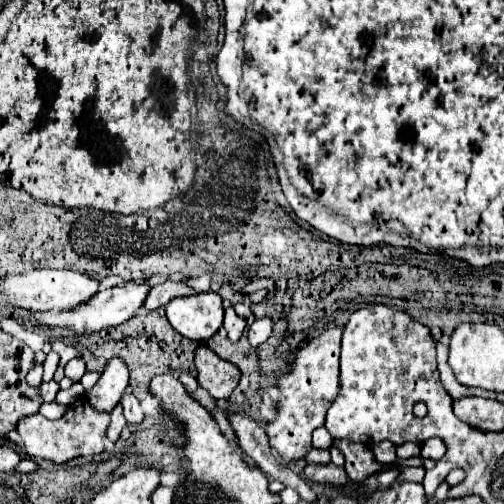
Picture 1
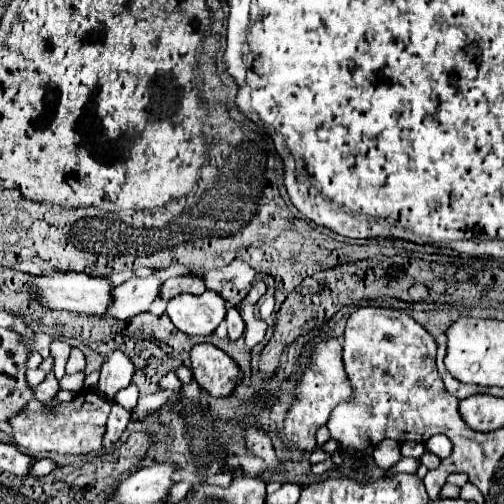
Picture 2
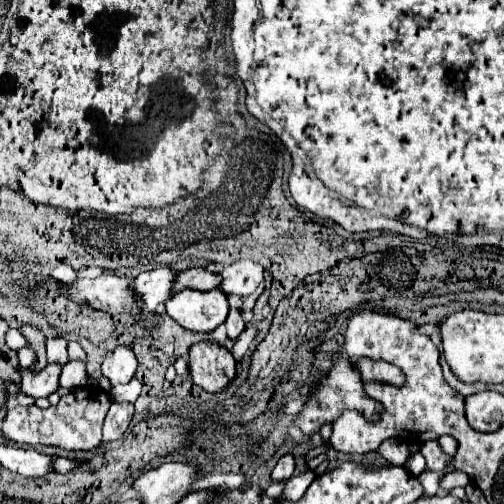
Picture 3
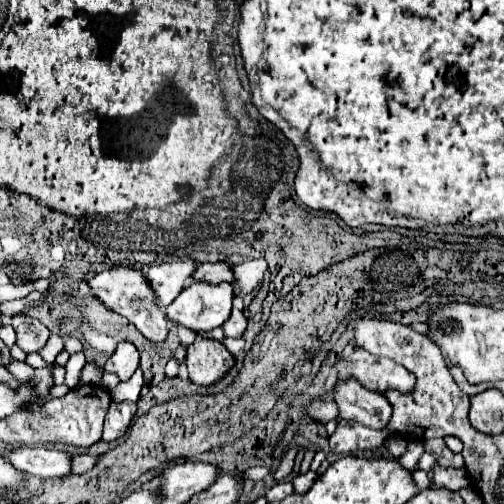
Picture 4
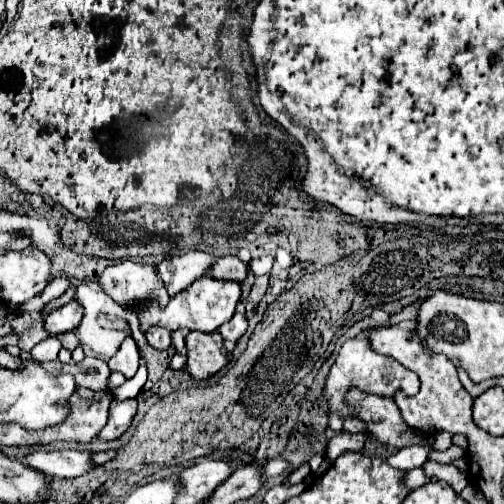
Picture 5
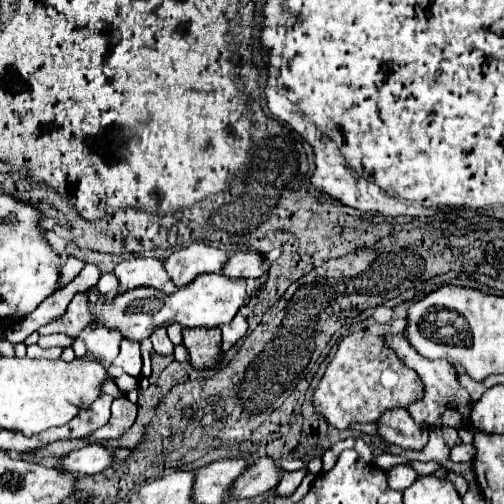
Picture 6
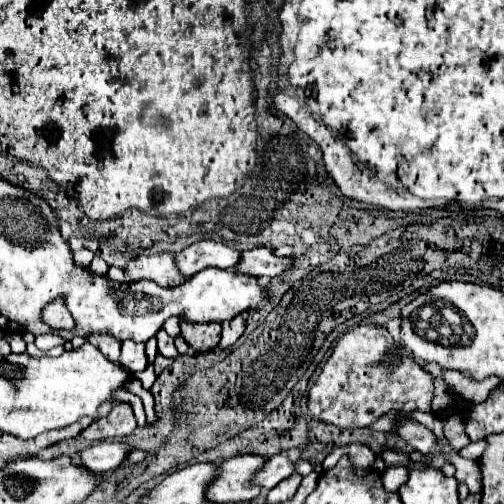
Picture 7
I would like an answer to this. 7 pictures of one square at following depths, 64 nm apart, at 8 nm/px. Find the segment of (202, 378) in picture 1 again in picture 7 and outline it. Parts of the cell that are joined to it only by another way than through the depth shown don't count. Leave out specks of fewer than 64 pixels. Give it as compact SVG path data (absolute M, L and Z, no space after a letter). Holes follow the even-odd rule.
M180 322L182 338L196 350L196 354L210 352L220 342L220 324L188 324Z

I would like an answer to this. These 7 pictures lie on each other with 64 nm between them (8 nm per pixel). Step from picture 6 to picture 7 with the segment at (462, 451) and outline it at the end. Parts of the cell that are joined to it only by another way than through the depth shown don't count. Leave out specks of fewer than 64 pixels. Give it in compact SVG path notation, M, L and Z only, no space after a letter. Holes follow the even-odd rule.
M485 440L471 442L469 445L459 450L458 454L463 458L477 460L480 458L482 452L484 452L487 446L488 444Z

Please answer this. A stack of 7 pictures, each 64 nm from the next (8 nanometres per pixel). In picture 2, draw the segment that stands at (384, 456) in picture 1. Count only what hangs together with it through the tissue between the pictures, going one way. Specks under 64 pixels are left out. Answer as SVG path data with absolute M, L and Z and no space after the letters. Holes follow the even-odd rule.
M382 440L380 444L376 444L372 456L374 456L374 462L382 470L388 470L390 466L394 466L402 458L400 456L400 444L394 442L394 440Z

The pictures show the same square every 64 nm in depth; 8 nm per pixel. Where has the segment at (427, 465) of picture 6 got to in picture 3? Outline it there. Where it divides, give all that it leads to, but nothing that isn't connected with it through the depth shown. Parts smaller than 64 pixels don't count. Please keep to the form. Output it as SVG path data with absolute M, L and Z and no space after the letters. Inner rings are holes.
M450 472L450 474L446 474L442 478L442 490L444 492L450 492L456 486L462 486L464 488L468 482L470 482L470 478L464 476L464 472Z

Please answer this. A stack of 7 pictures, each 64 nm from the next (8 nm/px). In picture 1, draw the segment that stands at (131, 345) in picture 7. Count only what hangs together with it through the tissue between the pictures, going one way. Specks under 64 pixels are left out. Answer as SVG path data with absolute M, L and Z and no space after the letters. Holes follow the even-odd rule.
M112 358L106 364L106 370L102 372L96 386L86 392L88 402L96 412L112 412L112 408L120 402L122 392L128 386L128 366L120 358Z

